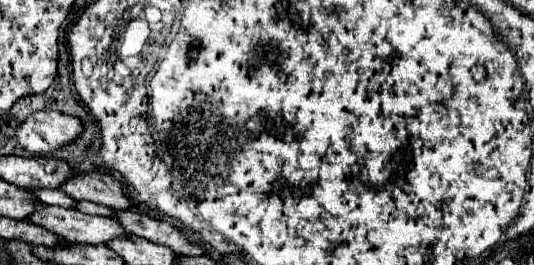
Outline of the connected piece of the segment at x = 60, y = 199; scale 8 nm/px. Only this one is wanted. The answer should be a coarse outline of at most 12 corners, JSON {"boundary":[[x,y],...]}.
{"boundary":[[32,191],[44,203],[74,209],[78,203],[64,191]]}

